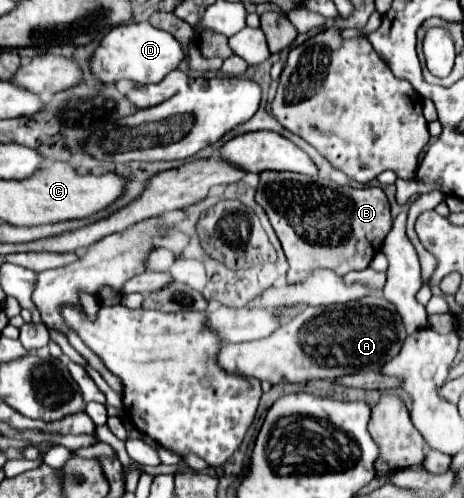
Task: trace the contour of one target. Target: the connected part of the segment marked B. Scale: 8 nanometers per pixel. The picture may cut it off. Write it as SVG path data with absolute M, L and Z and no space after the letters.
M263 171L255 201L265 209L283 245L289 261L289 283L301 281L315 267L327 267L337 275L369 267L393 227L389 201L379 187L353 189L325 179L313 181L299 173Z

